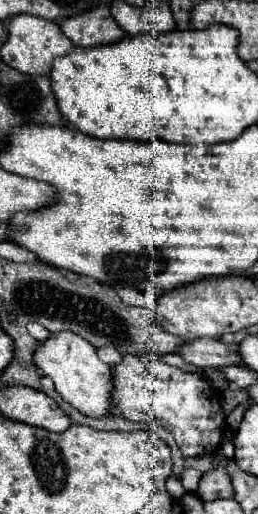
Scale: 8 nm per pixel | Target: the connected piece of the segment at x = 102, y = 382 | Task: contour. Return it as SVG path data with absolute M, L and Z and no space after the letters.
M72 331L50 333L46 341L42 341L34 351L34 365L42 371L42 375L54 381L60 397L76 407L80 413L88 417L102 417L110 413L110 389L112 389L112 367L102 363L96 355L96 347L92 347L86 339Z

